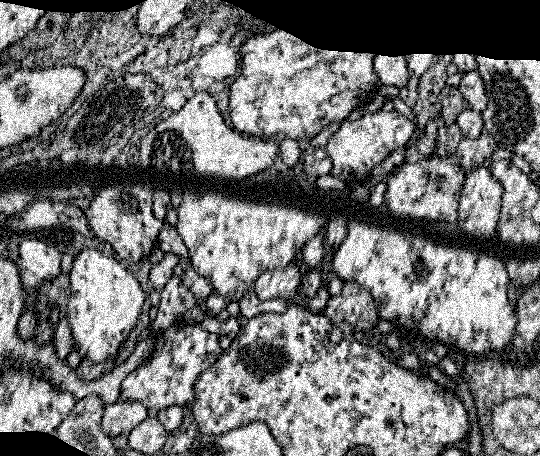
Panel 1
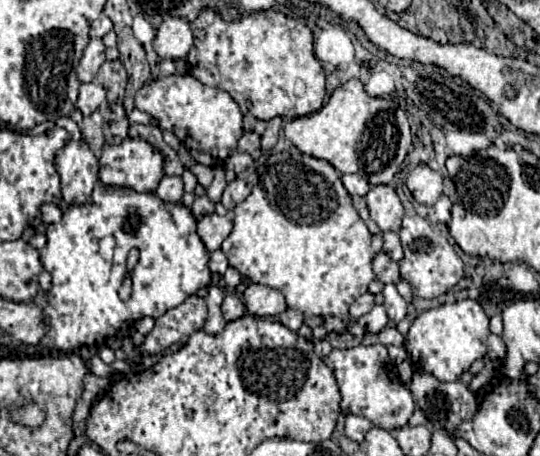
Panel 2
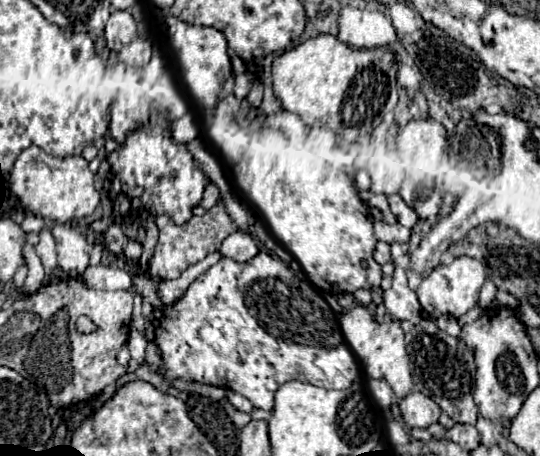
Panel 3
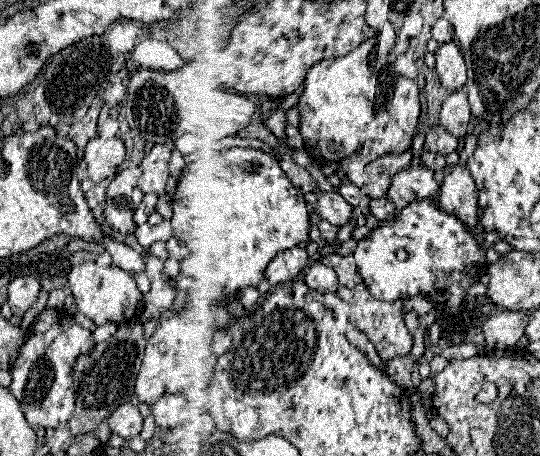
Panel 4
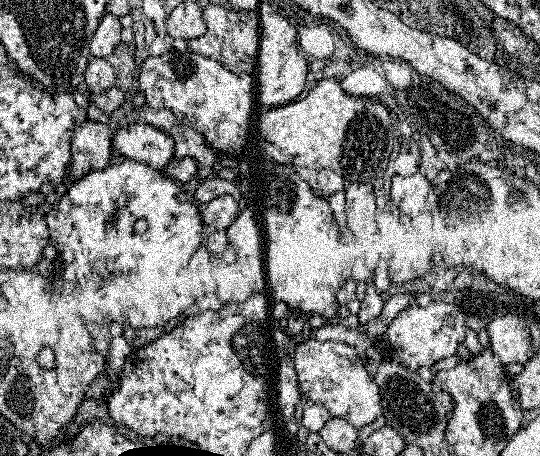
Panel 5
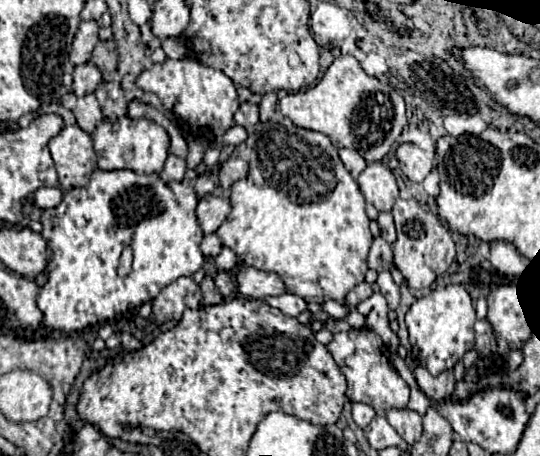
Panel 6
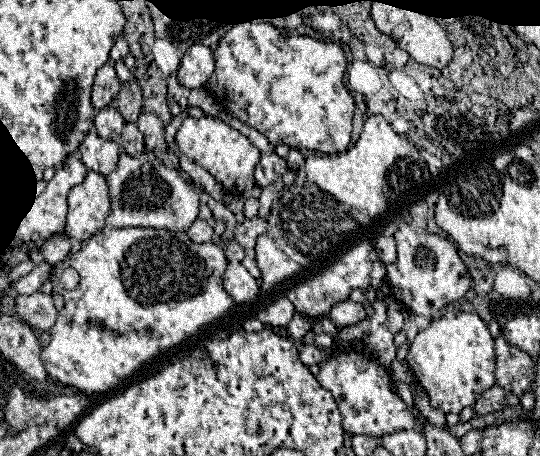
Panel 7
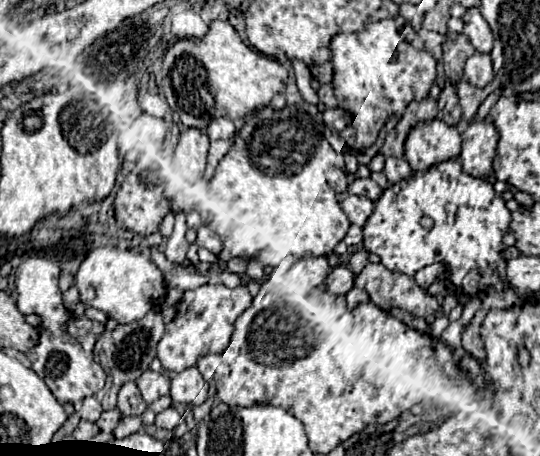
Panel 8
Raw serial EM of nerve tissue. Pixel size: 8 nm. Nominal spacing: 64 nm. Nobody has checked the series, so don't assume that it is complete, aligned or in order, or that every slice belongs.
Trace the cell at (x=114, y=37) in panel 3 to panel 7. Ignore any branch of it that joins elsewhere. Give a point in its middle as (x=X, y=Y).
(x=110, y=124)

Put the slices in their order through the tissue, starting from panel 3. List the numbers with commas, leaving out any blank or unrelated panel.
3, 4, 5, 8, 2, 6, 1, 7

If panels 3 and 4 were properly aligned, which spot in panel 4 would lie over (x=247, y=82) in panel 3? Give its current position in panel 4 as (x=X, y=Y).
(x=275, y=117)

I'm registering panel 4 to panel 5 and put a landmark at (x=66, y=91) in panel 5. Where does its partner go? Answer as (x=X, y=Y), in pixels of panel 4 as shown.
(x=488, y=131)

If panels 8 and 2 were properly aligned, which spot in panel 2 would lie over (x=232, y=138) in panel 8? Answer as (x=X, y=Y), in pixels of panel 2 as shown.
(x=344, y=191)

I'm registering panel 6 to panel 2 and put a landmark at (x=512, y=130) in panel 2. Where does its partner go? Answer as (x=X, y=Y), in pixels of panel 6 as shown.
(x=509, y=119)

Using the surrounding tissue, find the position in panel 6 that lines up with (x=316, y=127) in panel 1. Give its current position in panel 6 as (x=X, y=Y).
(x=244, y=77)

